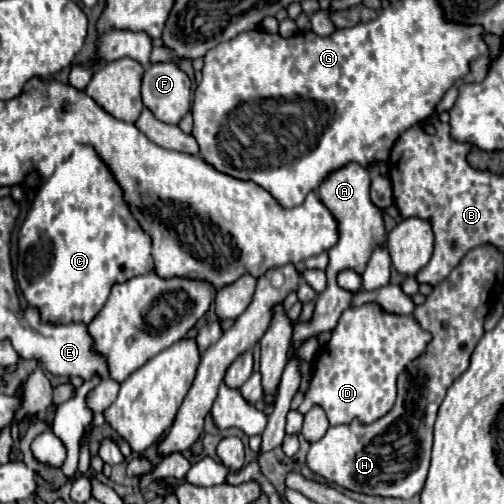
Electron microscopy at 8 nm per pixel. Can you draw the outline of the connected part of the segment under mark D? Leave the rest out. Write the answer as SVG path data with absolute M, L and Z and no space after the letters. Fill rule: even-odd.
M364 304L360 308L348 308L338 320L338 326L332 330L332 338L326 346L322 346L314 358L314 376L312 386L308 390L298 411L303 415L313 405L322 406L332 426L348 424L354 418L360 418L364 424L382 418L396 400L396 378L406 368L412 358L418 358L430 340L428 332L422 332L418 324L414 324L414 316L396 316L384 312L378 304Z

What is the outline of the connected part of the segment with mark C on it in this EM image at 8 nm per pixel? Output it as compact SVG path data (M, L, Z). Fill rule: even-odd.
M78 146L68 160L56 166L48 182L38 188L32 208L18 232L20 260L16 280L30 306L36 306L44 322L88 324L106 302L114 282L122 282L154 270L152 238L142 230L124 200L124 192L106 162L90 146Z

